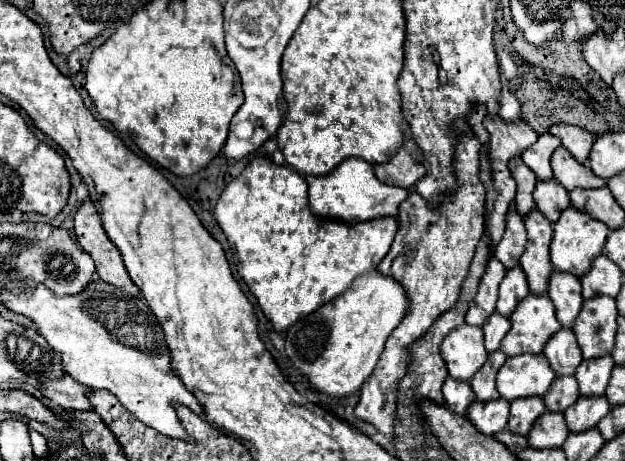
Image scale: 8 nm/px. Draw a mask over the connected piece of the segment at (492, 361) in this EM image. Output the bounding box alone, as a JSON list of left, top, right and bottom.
[471,353,505,401]

